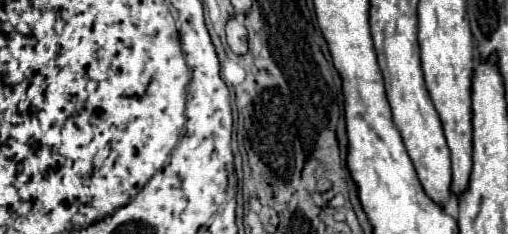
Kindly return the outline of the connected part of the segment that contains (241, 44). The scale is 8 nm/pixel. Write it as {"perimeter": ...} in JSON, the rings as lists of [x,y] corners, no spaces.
{"perimeter":[[[233,16],[227,22],[227,44],[235,54],[245,54],[249,50],[249,46],[247,46],[247,30],[245,30],[241,18],[237,18],[237,16]]]}

